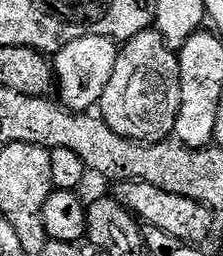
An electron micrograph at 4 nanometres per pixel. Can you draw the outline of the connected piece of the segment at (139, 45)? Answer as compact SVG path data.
M142 30L120 49L113 76L109 76L109 84L105 84L105 92L99 101L98 113L105 120L105 124L109 124L109 128L113 128L113 132L121 136L138 142L165 142L174 135L180 108L181 72L176 51L167 47L158 30Z

